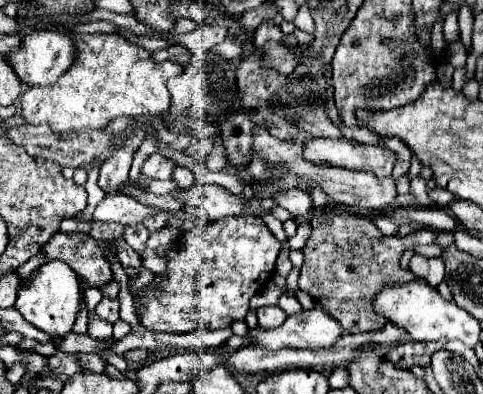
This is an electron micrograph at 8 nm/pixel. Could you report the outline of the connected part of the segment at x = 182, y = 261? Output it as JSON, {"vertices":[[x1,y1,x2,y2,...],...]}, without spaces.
{"vertices":[[227,217,227,219,219,219,219,221,213,221,205,227,195,227,191,229,189,233,183,235,183,239,179,241,181,243,181,249,179,249,179,255,175,259,169,259,167,261,167,277,165,275,157,275,155,279,155,285,163,289,161,295,157,295,151,287,147,287,147,295,145,295,145,311,143,311,143,317,141,317,141,325,147,327,149,331,155,331,155,333,175,333,175,335,181,335,181,333,191,333,191,331,197,331,197,329,227,329,231,327,233,321,245,321,245,315,249,311,249,299,271,279,273,271,275,271,275,259,279,255,279,249,281,249,281,243,271,235,271,231,267,231,267,225,259,219,251,219,247,217,247,221,243,217]]}

